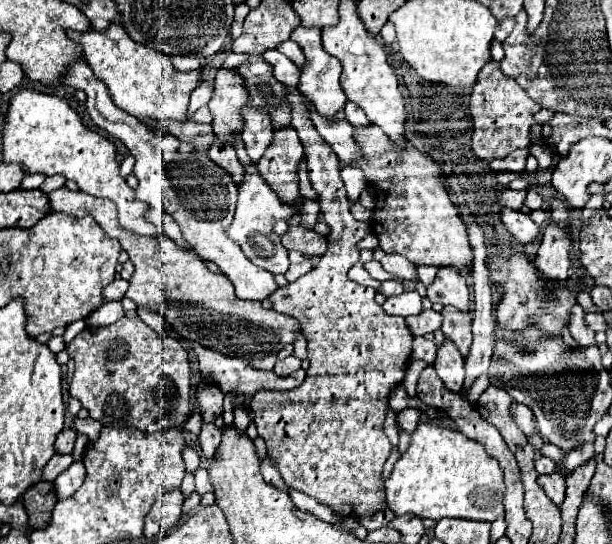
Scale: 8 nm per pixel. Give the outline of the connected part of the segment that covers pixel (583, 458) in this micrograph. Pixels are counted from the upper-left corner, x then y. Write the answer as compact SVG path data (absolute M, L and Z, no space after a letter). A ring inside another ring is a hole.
M594 444L578 446L578 450L572 450L570 454L566 454L566 458L562 462L562 470L566 470L566 472L576 470L578 466L586 464L590 458L594 458Z

